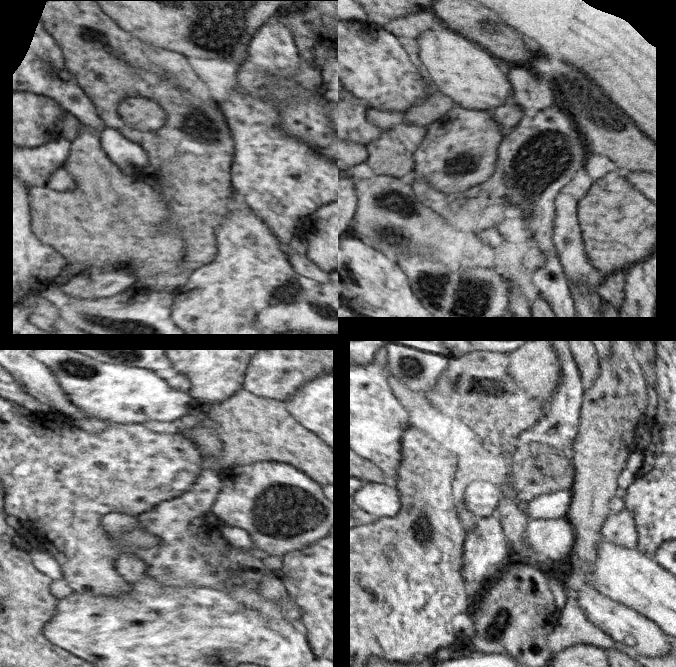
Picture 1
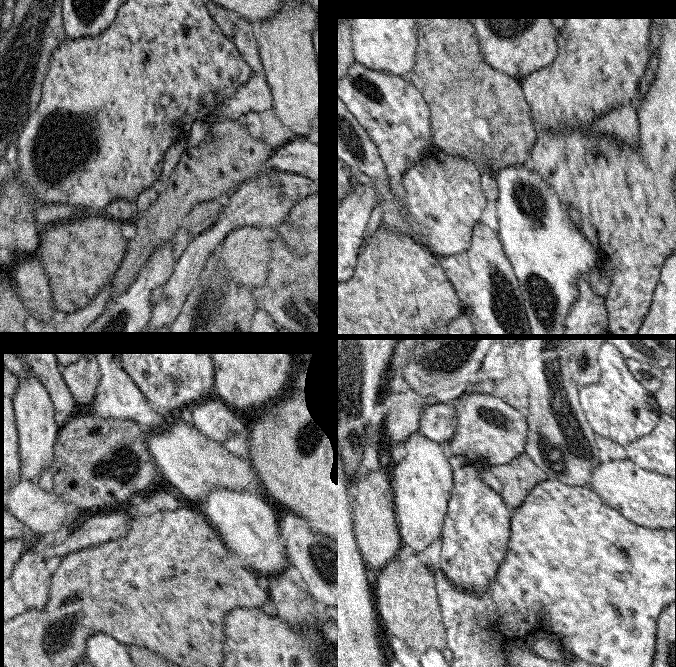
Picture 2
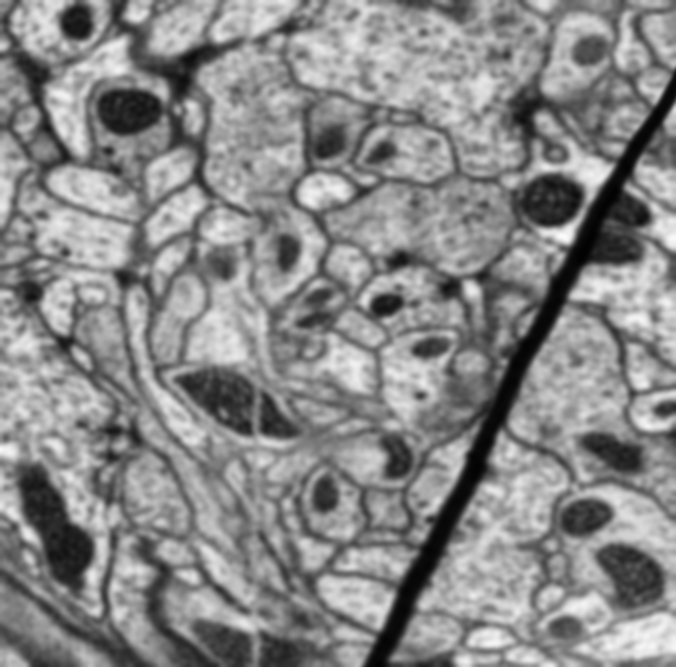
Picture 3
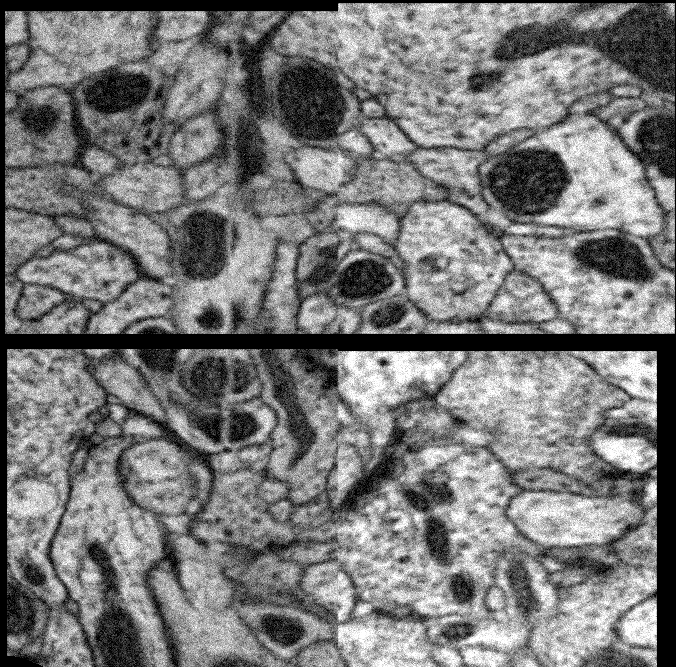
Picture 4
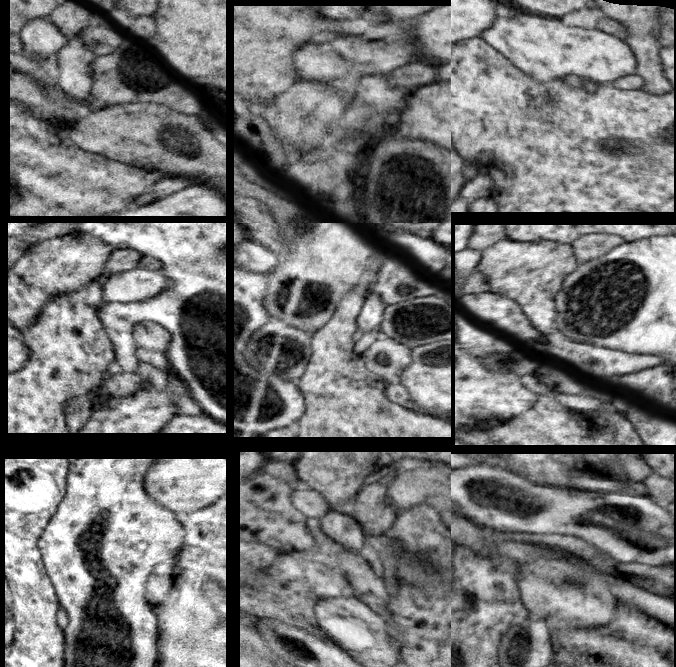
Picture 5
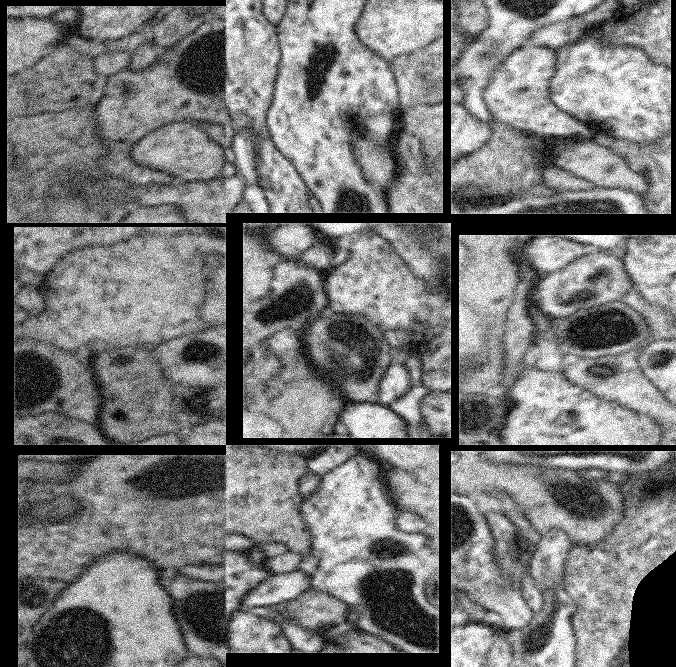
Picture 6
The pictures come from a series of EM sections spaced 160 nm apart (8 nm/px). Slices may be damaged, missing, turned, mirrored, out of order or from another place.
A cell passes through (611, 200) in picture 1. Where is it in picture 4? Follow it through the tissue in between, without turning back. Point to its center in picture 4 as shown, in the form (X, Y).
(155, 472)

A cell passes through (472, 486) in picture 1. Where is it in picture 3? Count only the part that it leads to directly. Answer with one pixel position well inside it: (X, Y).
(222, 226)

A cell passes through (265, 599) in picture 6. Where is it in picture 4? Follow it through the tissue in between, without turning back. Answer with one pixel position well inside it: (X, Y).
(148, 298)

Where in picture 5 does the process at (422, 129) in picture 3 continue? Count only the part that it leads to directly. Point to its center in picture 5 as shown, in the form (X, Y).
(490, 232)

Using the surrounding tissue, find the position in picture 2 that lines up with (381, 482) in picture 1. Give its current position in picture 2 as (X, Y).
(85, 652)

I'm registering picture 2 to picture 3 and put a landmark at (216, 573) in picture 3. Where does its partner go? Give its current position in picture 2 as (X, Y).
(408, 360)

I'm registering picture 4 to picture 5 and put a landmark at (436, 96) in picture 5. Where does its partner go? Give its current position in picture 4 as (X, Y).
(316, 18)

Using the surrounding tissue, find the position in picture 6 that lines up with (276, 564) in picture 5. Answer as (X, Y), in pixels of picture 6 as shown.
(73, 128)

